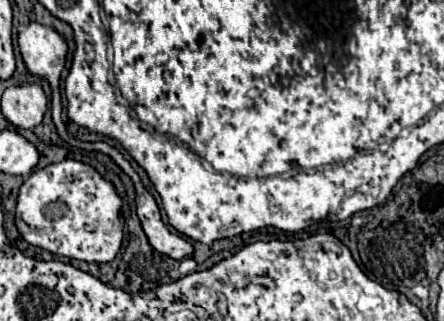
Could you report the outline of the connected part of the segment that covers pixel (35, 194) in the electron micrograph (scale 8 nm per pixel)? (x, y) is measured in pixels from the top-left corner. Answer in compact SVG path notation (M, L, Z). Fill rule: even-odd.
M64 159L34 171L20 187L16 211L20 235L30 245L50 253L80 261L108 263L114 261L122 247L122 197L114 183L88 163Z

